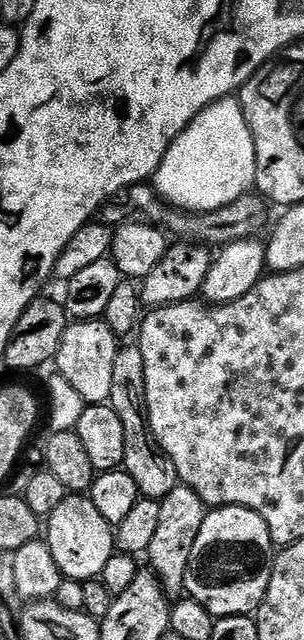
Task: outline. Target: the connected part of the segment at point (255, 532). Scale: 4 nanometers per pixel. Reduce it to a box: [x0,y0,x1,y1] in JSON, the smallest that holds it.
[181,506,268,618]

